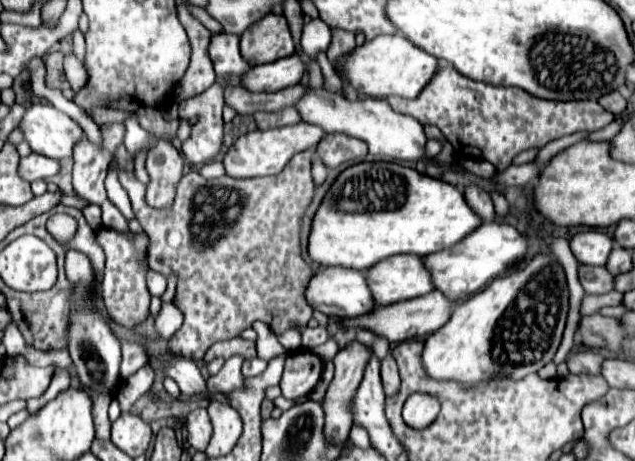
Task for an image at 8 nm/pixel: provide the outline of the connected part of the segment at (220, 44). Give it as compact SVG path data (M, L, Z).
M231 33L211 37L209 57L221 83L229 83L231 77L243 77L251 69L239 51L239 37Z

